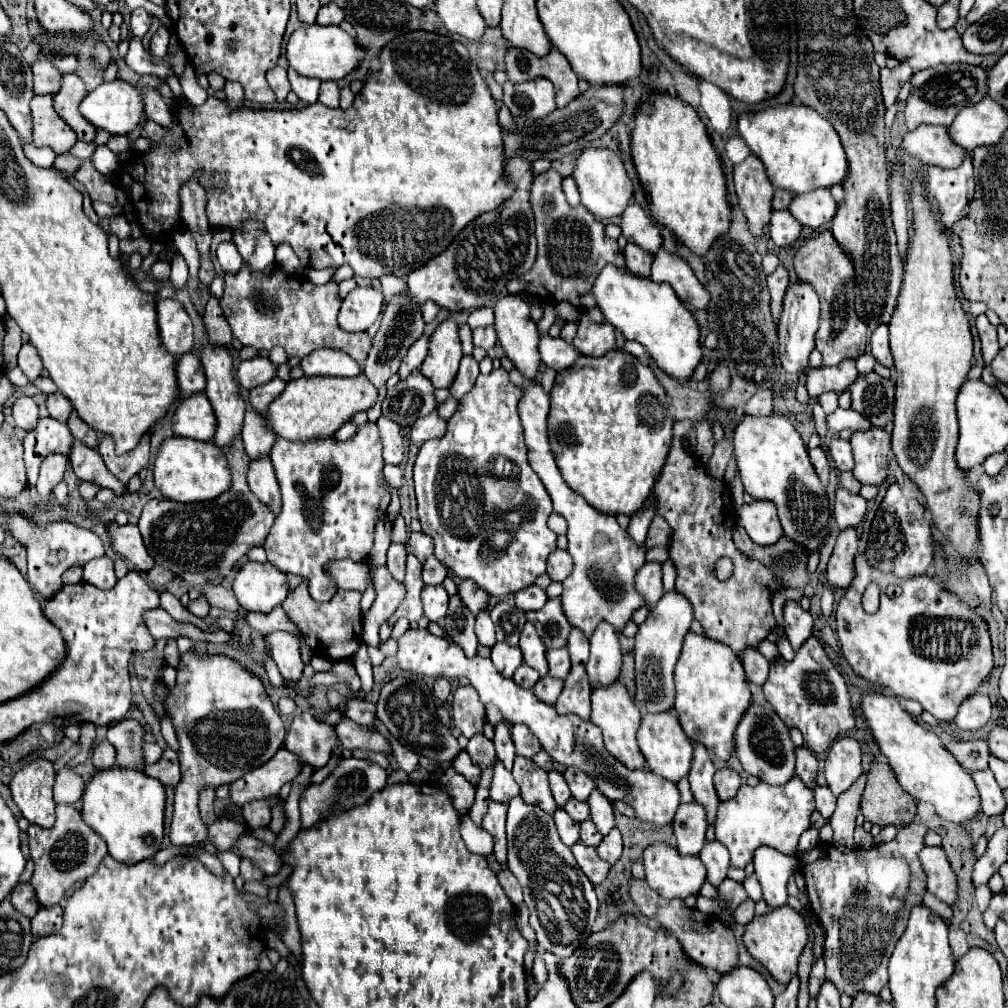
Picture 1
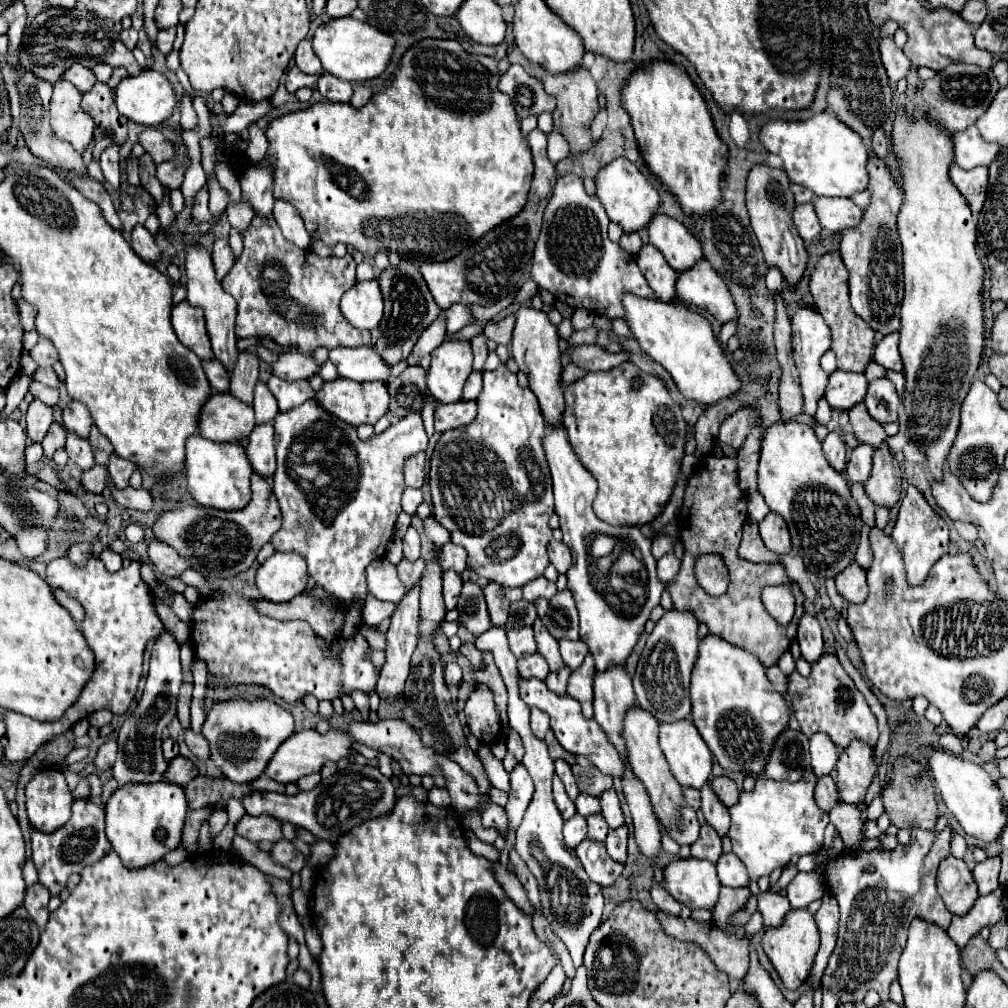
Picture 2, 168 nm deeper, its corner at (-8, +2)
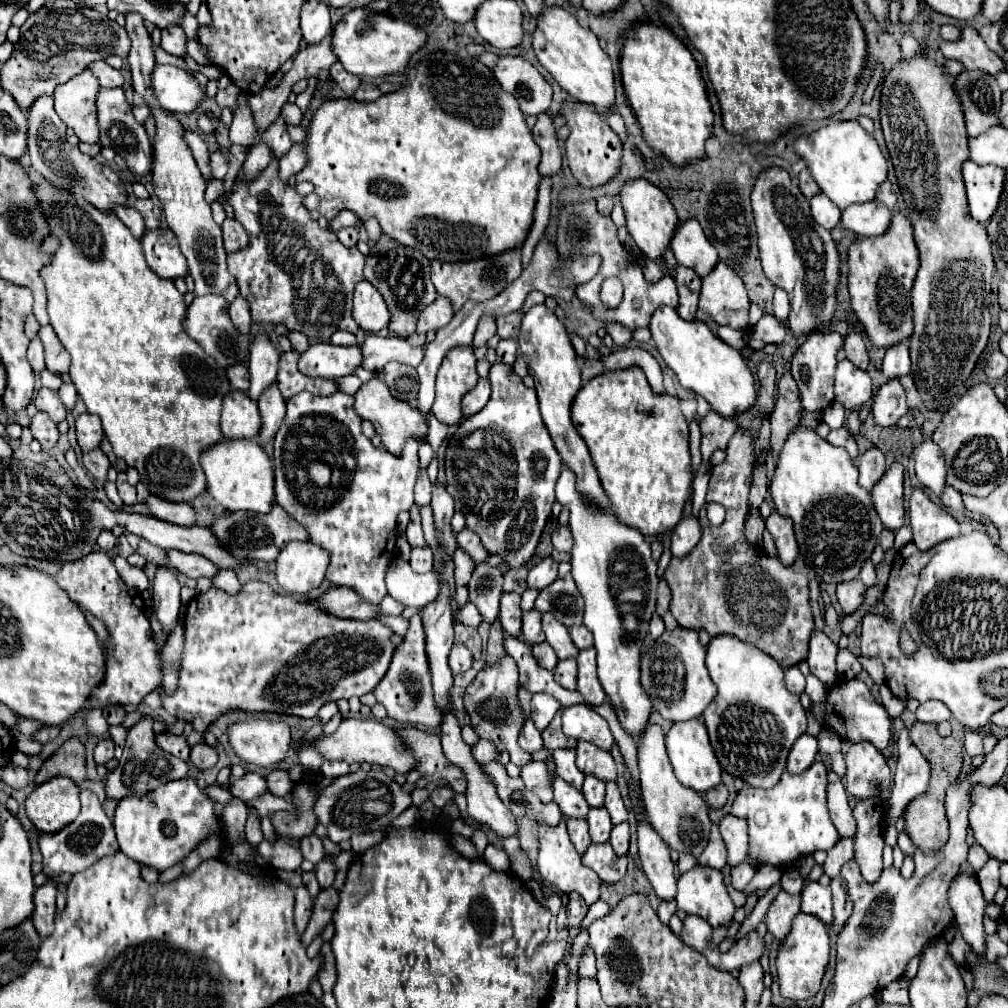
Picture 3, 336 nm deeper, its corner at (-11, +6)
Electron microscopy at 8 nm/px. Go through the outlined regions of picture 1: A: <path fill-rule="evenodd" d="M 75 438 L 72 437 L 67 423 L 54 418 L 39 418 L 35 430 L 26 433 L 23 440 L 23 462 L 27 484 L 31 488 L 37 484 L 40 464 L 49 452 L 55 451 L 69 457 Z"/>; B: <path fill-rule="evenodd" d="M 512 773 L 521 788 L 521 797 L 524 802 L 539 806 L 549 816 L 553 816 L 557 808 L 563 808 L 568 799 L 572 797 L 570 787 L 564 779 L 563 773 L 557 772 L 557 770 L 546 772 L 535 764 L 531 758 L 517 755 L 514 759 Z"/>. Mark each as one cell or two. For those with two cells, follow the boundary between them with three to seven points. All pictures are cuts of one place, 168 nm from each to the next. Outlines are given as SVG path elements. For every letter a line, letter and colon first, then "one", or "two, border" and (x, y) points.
A: one
B: two, border (547, 772), (549, 789), (553, 800), (559, 807)

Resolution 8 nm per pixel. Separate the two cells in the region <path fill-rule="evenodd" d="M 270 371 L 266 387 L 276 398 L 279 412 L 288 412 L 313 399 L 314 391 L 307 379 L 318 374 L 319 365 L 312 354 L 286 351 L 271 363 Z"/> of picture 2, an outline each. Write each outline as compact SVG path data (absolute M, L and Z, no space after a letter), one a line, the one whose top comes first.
M294 350L279 354L277 360L271 363L270 371L271 375L282 380L306 380L318 374L319 365L315 363L312 354Z
M271 375L266 387L278 403L279 412L288 412L300 404L313 399L314 391L308 380L287 381Z

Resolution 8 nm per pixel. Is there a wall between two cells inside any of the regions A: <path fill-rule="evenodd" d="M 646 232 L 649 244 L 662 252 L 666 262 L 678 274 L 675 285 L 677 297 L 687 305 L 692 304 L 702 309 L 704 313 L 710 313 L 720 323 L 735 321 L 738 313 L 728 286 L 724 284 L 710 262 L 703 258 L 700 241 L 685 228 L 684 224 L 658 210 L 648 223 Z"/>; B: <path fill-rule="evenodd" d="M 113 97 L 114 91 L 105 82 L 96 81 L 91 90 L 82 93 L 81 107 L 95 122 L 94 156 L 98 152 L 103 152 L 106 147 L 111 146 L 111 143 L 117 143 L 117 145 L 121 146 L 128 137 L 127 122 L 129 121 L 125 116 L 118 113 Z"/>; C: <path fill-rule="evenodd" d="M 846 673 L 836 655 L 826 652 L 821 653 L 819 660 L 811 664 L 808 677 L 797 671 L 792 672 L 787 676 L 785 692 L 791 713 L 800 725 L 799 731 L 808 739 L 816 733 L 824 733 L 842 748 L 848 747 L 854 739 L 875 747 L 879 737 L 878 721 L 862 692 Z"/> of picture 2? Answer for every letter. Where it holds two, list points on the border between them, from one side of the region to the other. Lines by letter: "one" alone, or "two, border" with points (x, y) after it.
A: two, border (703, 258), (690, 268), (677, 272)
B: one
C: one

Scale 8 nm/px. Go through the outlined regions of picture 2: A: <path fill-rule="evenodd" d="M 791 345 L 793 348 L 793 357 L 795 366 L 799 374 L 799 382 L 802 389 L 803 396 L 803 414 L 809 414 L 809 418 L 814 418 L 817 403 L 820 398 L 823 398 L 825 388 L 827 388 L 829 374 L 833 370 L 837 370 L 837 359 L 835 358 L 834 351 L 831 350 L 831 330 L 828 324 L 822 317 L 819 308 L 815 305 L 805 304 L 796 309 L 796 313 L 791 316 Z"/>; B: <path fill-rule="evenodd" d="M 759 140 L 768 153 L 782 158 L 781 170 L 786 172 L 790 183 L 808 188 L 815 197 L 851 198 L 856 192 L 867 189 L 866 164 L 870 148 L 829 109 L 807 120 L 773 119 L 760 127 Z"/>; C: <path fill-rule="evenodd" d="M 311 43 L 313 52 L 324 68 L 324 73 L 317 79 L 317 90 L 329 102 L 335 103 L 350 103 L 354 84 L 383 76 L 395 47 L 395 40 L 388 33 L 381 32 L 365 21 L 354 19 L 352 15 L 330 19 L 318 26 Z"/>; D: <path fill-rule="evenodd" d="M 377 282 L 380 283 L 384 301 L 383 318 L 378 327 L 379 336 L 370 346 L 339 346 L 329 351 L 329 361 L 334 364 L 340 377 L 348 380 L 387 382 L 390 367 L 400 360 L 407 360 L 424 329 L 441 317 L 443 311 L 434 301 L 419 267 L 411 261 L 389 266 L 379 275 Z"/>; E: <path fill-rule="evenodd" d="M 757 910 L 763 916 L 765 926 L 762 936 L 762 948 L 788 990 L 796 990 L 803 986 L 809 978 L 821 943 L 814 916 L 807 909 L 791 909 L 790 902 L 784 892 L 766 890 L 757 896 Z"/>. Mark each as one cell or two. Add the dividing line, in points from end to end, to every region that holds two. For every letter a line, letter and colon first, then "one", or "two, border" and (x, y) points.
A: two, border (830, 349), (819, 360), (821, 368), (828, 375)
B: one
C: two, border (324, 71), (340, 79), (350, 81), (353, 84)
D: two, border (373, 344), (372, 347), (389, 367)
E: two, border (791, 909), (783, 916), (778, 925), (765, 928)

